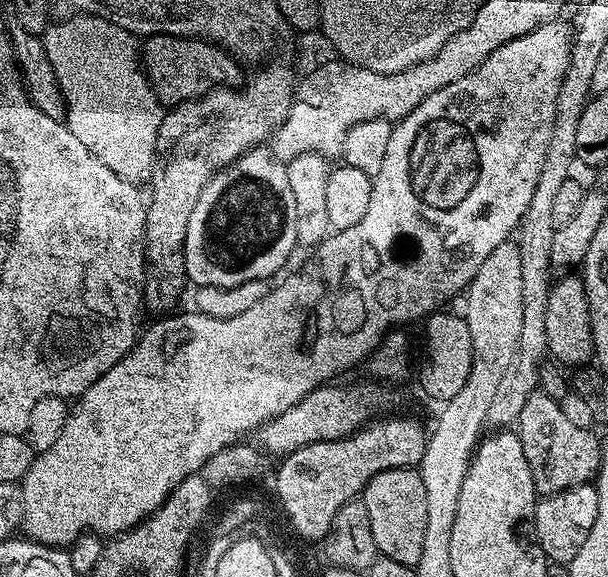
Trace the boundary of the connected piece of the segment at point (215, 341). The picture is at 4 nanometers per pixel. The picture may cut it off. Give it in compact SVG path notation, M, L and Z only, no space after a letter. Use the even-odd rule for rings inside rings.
M561 20L544 22L539 28L495 48L483 64L479 64L463 80L455 80L455 84L447 84L447 88L439 88L439 92L431 92L421 101L406 118L396 123L391 132L391 144L387 144L387 156L383 159L383 168L379 168L371 188L371 204L367 208L367 216L346 230L330 233L329 237L316 247L313 259L305 266L302 274L293 274L274 285L255 308L247 308L239 316L231 316L231 320L215 320L196 312L178 313L177 322L173 316L161 316L154 326L144 327L143 333L134 342L133 347L103 376L99 376L72 403L67 420L63 424L63 432L59 432L59 440L51 444L51 448L40 451L34 457L31 468L21 479L21 499L23 500L23 516L21 525L24 533L32 541L41 542L50 548L68 548L86 532L98 536L120 536L126 530L144 522L149 515L155 513L165 502L169 494L187 476L198 473L201 466L211 456L228 446L240 443L245 433L256 431L258 426L270 422L275 416L287 412L303 396L307 396L318 386L328 383L332 374L340 372L344 366L353 366L356 362L364 363L369 355L381 345L382 338L390 333L400 322L409 322L412 318L424 319L434 313L448 298L453 298L468 287L471 279L479 272L483 260L495 252L495 248L503 242L510 241L511 235L521 224L523 212L527 212L527 204L531 204L531 196L535 196L535 184L539 184L539 172L543 172L543 156L547 156L547 140L551 140L551 124L555 118L555 96L559 96L559 86L569 67L569 49L571 47L571 30Z

